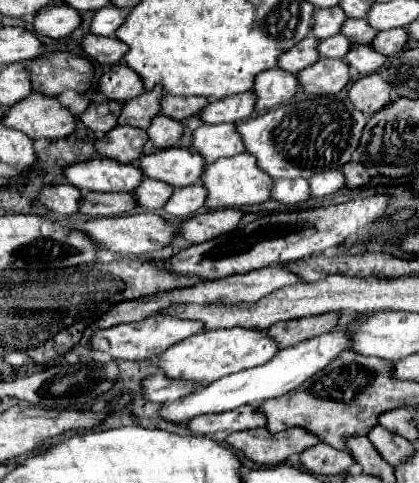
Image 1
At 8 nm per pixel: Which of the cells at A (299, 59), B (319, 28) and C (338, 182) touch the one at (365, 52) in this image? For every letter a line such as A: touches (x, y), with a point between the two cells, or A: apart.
A: apart
B: apart
C: apart

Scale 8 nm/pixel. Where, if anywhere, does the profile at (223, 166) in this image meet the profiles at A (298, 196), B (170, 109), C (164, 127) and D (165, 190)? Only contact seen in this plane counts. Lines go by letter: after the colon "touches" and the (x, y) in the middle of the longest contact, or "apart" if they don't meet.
A: touches (272, 188)
B: apart
C: apart
D: apart

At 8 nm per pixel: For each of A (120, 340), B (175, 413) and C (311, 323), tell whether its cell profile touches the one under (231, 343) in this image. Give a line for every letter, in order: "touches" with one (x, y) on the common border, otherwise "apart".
A: touches (180, 341)
B: touches (241, 371)
C: touches (271, 339)

